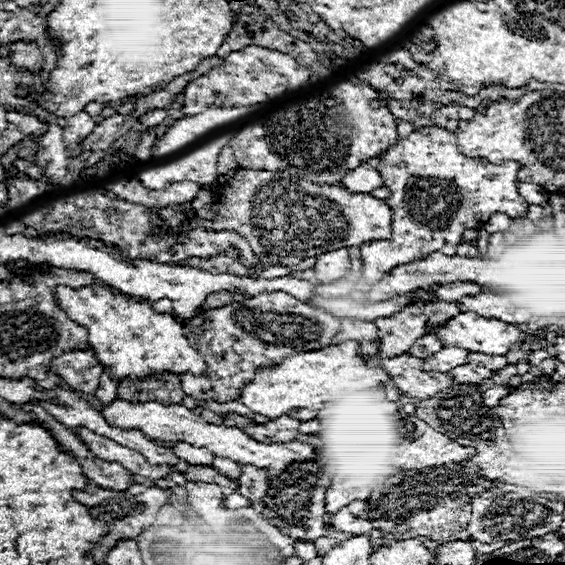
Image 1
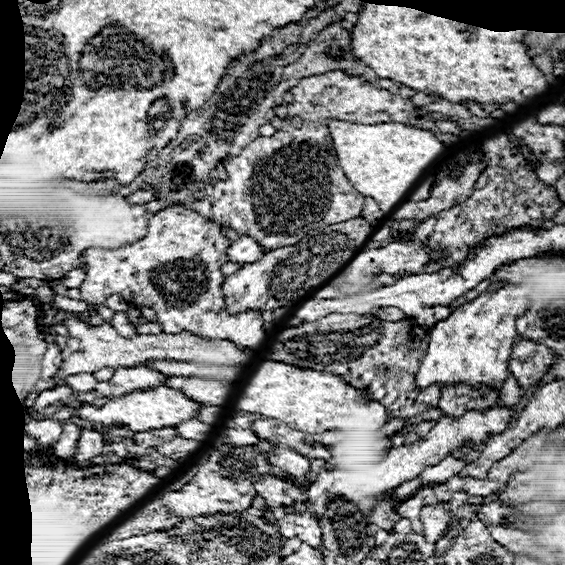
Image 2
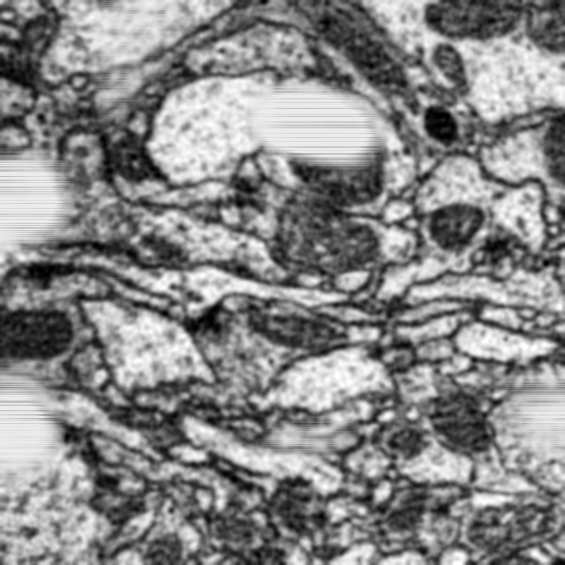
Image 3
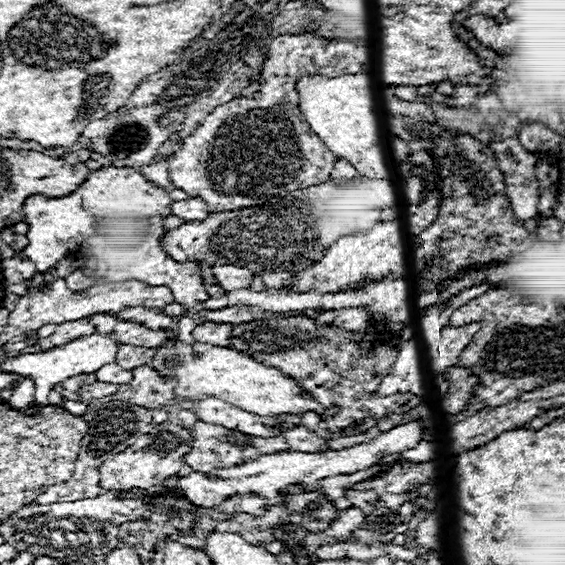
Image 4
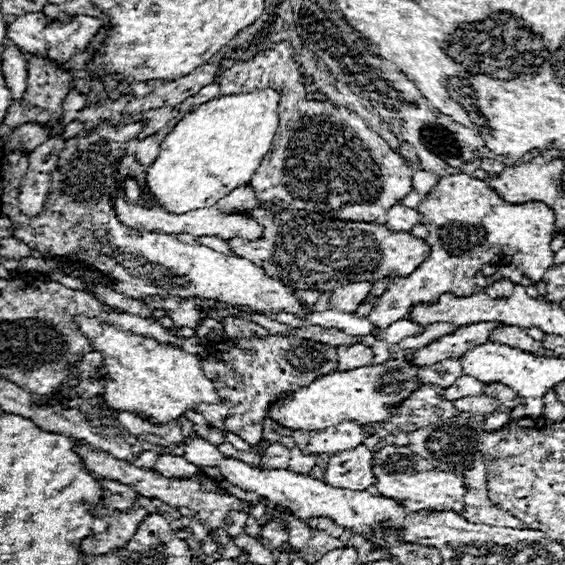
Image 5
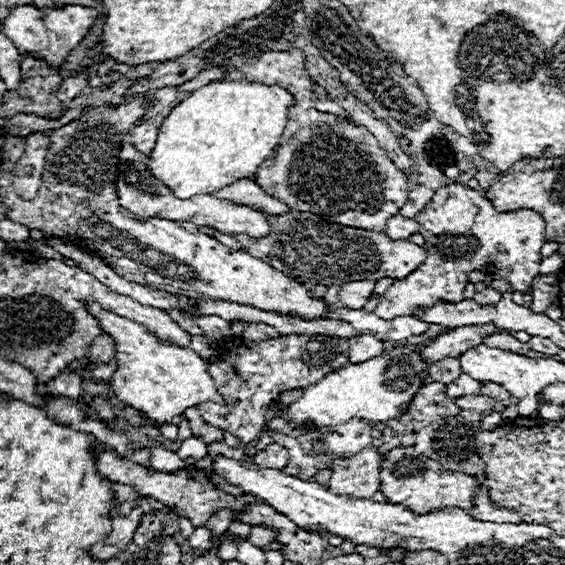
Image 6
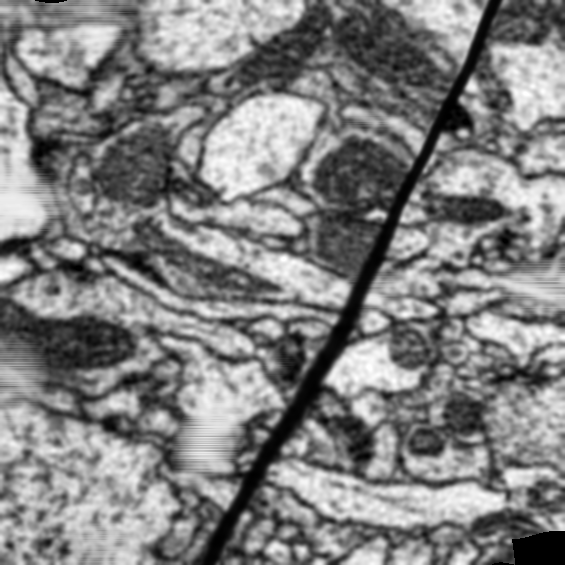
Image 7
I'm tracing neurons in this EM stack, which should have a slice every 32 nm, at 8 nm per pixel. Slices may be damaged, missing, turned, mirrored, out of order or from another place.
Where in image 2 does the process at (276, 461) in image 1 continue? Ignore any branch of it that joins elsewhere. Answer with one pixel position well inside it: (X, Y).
(398, 466)

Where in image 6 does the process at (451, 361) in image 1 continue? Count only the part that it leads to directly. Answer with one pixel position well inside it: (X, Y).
(464, 386)

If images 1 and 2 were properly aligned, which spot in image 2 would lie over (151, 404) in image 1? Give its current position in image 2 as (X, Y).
(472, 410)

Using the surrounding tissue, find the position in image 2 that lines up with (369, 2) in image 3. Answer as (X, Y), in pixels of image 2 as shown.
(225, 50)

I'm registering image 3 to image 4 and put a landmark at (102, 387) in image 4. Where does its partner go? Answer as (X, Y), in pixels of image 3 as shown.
(471, 376)

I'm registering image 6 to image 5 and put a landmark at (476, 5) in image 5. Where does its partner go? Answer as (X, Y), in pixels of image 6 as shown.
(477, 7)

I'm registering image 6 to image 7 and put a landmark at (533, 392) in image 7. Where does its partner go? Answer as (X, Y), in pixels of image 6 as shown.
(536, 439)

